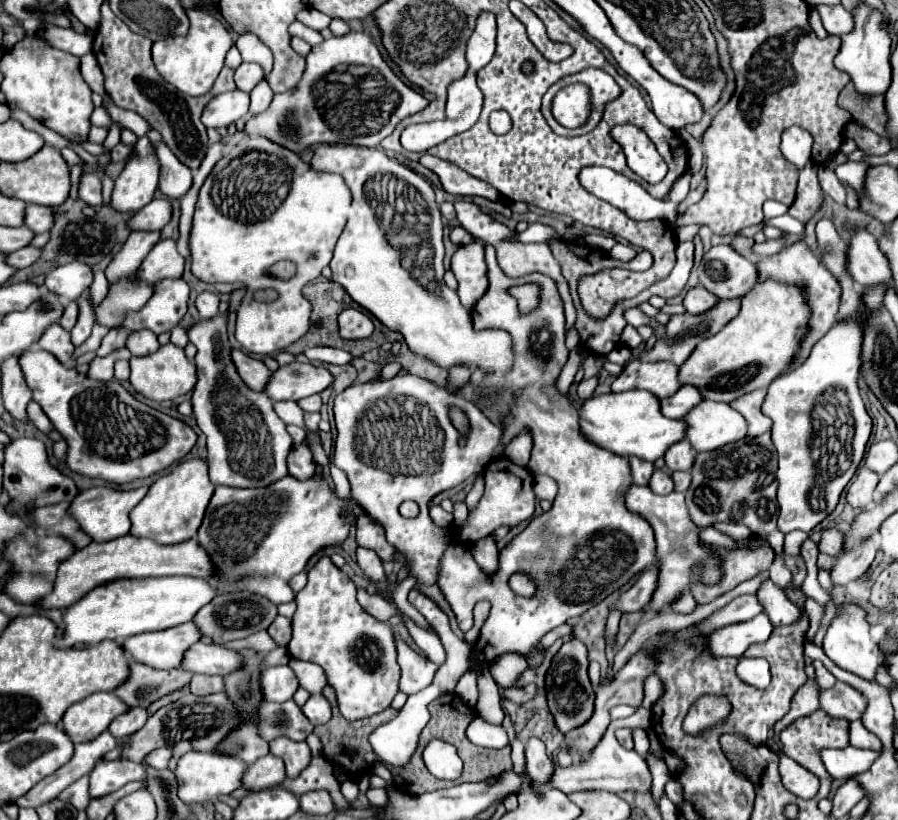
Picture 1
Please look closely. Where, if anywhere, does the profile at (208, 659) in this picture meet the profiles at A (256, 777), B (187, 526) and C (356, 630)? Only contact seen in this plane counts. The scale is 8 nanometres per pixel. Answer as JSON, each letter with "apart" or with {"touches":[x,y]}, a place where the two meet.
{"A":"apart","B":"apart","C":"apart"}

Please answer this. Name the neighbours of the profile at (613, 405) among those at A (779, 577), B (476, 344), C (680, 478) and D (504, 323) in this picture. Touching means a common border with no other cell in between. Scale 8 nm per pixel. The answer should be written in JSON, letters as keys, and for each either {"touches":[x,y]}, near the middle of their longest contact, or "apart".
{"A":"apart","B":"apart","C":"apart","D":{"touches":[594,442]}}

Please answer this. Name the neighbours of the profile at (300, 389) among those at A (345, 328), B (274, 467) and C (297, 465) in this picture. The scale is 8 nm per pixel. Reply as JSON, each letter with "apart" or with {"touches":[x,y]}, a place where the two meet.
{"A":"apart","B":{"touches":[268,396]},"C":"apart"}

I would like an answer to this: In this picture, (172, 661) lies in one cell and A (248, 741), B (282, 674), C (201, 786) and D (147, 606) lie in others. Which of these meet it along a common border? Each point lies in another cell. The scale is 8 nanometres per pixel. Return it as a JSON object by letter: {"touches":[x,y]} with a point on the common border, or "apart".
{"A":"apart","B":"apart","C":"apart","D":{"touches":[159,630]}}

